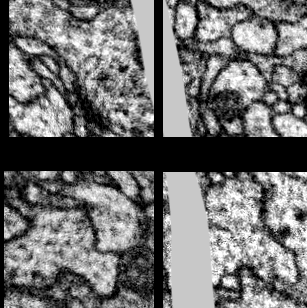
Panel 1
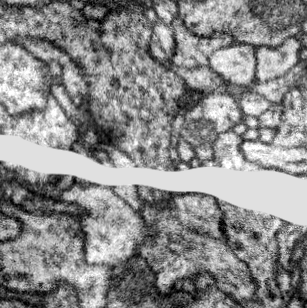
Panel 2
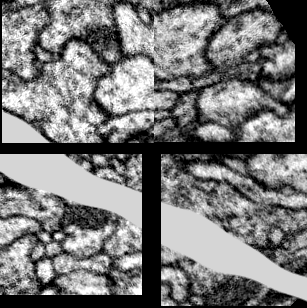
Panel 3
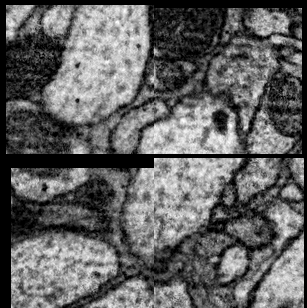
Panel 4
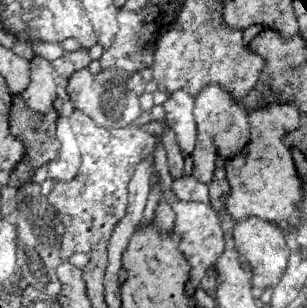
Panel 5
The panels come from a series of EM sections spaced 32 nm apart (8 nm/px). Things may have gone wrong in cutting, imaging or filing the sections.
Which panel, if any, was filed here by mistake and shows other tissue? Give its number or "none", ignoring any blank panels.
4

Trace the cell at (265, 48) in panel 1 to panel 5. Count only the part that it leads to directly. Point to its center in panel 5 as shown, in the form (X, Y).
(40, 93)

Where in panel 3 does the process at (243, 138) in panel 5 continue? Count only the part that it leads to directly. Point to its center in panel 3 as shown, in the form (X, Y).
(139, 83)

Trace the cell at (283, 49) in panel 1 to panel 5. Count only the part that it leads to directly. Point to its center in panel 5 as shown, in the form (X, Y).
(16, 70)

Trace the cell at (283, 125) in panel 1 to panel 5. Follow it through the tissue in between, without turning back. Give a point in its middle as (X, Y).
(101, 10)

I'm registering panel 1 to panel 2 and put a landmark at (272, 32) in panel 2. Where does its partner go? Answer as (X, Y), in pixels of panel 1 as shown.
(293, 7)

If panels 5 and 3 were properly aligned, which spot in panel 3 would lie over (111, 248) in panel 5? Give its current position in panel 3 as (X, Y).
(263, 202)

